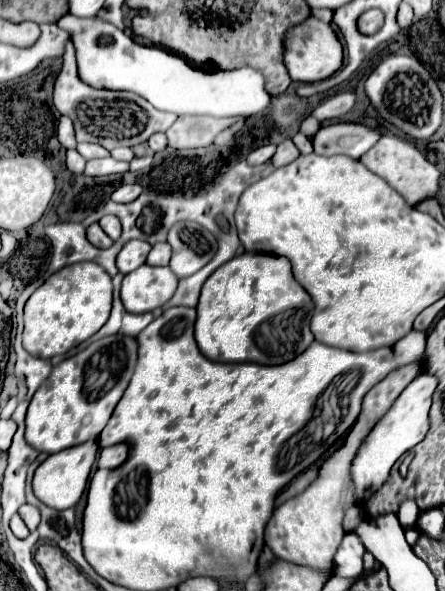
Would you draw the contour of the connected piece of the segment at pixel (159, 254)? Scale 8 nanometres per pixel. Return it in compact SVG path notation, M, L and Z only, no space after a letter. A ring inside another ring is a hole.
M155 243L147 255L147 265L169 265L169 259L171 259L171 245Z

